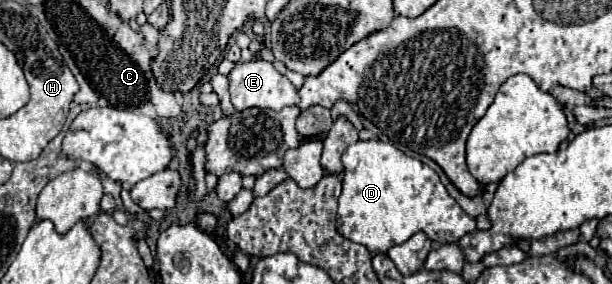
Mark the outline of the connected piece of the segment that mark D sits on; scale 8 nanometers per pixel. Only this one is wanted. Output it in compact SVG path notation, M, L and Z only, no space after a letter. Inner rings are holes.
M358 140L346 148L342 154L342 194L338 198L338 212L336 212L336 228L338 232L370 250L370 254L384 254L388 248L406 242L412 234L424 230L426 236L438 244L452 244L468 232L476 230L474 218L470 218L456 200L448 194L446 186L440 182L440 176L420 160L406 156L398 148L388 142L380 140Z

